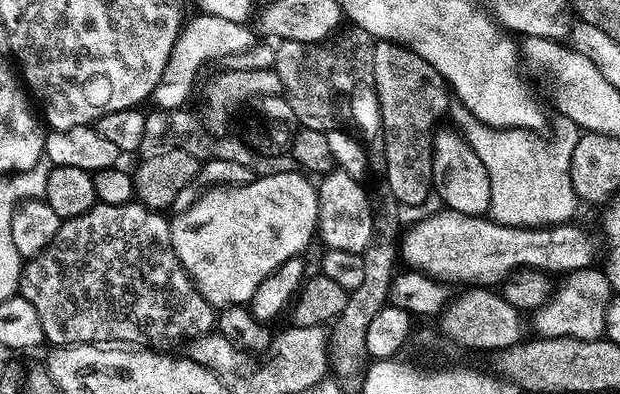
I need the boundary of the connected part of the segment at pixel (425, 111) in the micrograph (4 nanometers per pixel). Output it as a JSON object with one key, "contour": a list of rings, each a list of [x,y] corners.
{"contour":[[[399,43],[373,44],[372,84],[379,95],[382,134],[386,144],[385,186],[398,198],[399,204],[414,206],[424,201],[434,185],[434,132],[439,130],[442,114],[452,100],[446,78],[424,57]]]}

